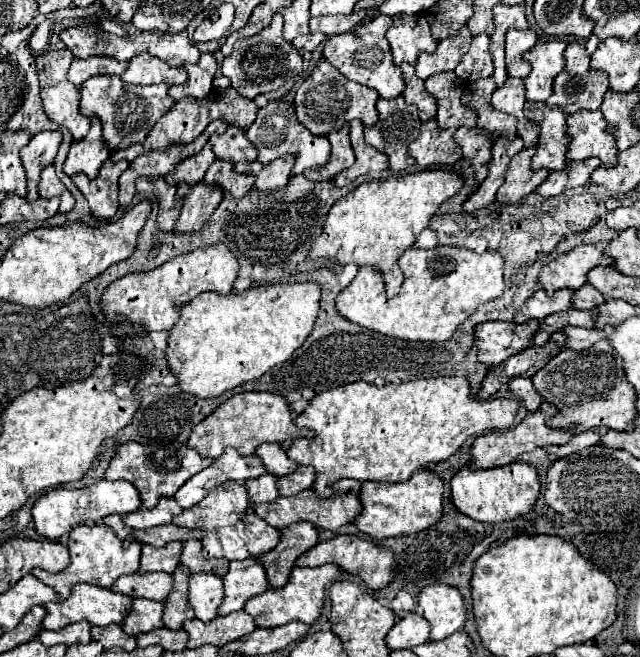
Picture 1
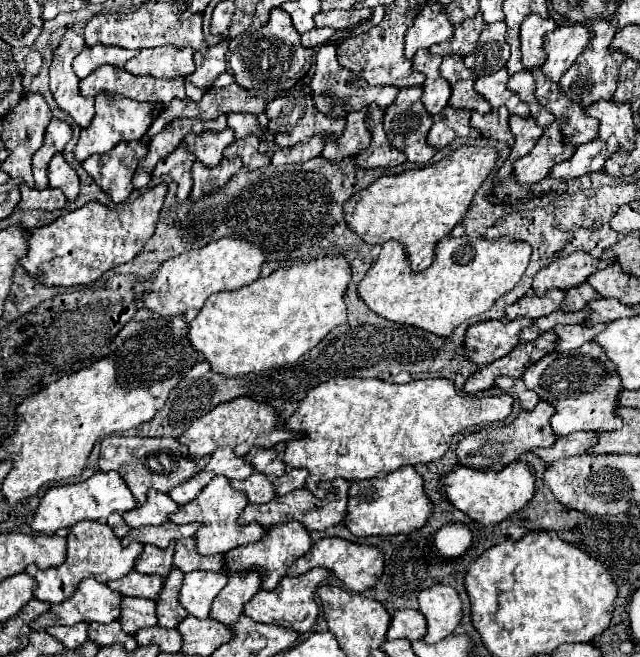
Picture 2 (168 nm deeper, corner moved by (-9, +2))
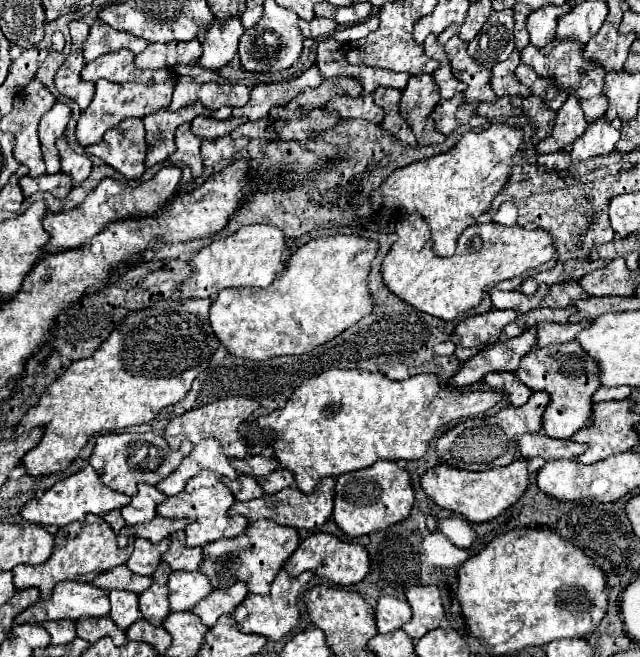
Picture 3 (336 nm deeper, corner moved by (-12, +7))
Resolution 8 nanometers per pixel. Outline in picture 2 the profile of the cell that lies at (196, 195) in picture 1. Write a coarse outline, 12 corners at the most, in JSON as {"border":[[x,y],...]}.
{"border":[[241,160],[193,164],[193,200],[225,186]]}

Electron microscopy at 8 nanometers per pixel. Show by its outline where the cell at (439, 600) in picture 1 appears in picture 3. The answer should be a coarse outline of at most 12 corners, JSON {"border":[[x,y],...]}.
{"border":[[436,585],[410,587],[412,621],[404,625],[418,641],[444,625],[446,609]]}

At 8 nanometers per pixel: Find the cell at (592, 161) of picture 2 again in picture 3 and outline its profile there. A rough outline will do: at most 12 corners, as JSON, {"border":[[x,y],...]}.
{"border":[[602,117],[572,143],[570,159],[608,155],[620,131]]}

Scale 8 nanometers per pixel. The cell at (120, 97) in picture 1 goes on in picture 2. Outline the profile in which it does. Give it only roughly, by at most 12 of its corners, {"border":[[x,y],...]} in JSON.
{"border":[[101,66],[79,82],[83,96],[117,92],[137,102],[185,96],[183,78],[133,76]]}

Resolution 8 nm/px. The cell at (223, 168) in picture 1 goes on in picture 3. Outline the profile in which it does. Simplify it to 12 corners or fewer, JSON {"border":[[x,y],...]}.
{"border":[[262,121],[244,123],[230,133],[266,139],[268,131]]}

